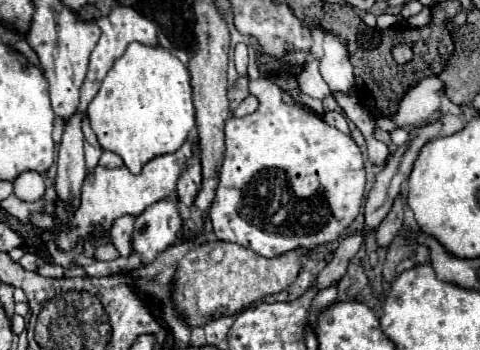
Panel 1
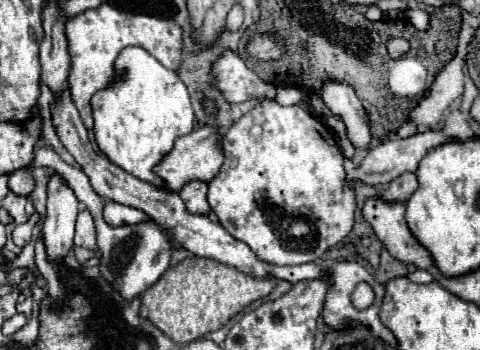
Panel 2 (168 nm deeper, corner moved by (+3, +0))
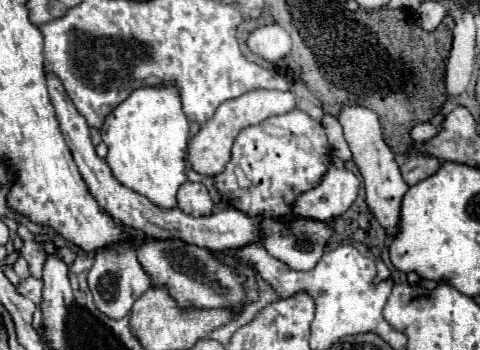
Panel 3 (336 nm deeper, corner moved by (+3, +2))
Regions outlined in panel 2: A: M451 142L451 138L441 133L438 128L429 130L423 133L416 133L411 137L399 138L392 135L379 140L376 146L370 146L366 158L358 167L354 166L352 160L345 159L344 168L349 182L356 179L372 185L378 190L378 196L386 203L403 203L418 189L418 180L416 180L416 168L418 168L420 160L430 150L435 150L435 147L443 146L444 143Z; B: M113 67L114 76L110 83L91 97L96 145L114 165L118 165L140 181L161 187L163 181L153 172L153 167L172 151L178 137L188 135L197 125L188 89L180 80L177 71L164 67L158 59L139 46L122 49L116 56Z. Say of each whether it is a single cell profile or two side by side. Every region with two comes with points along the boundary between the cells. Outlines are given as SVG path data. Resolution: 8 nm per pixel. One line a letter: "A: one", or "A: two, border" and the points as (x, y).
A: two, border (414, 172), (404, 172), (379, 189)
B: one

